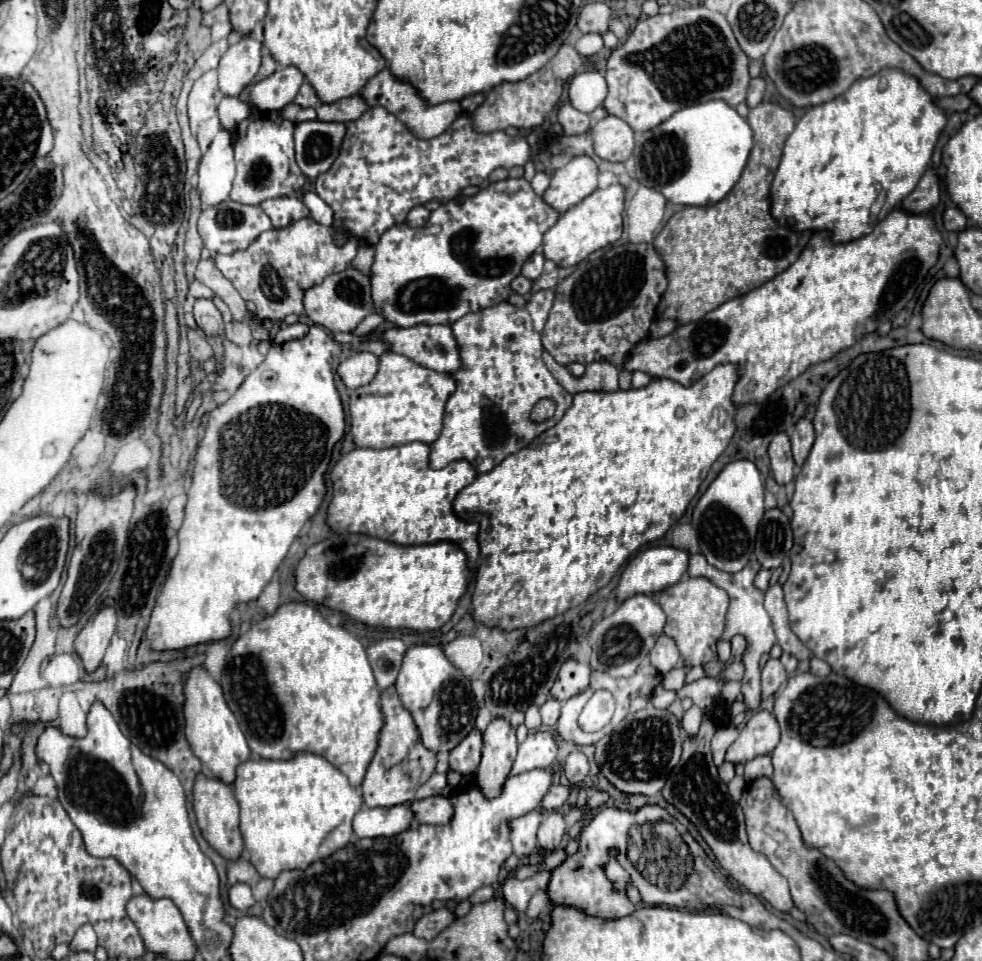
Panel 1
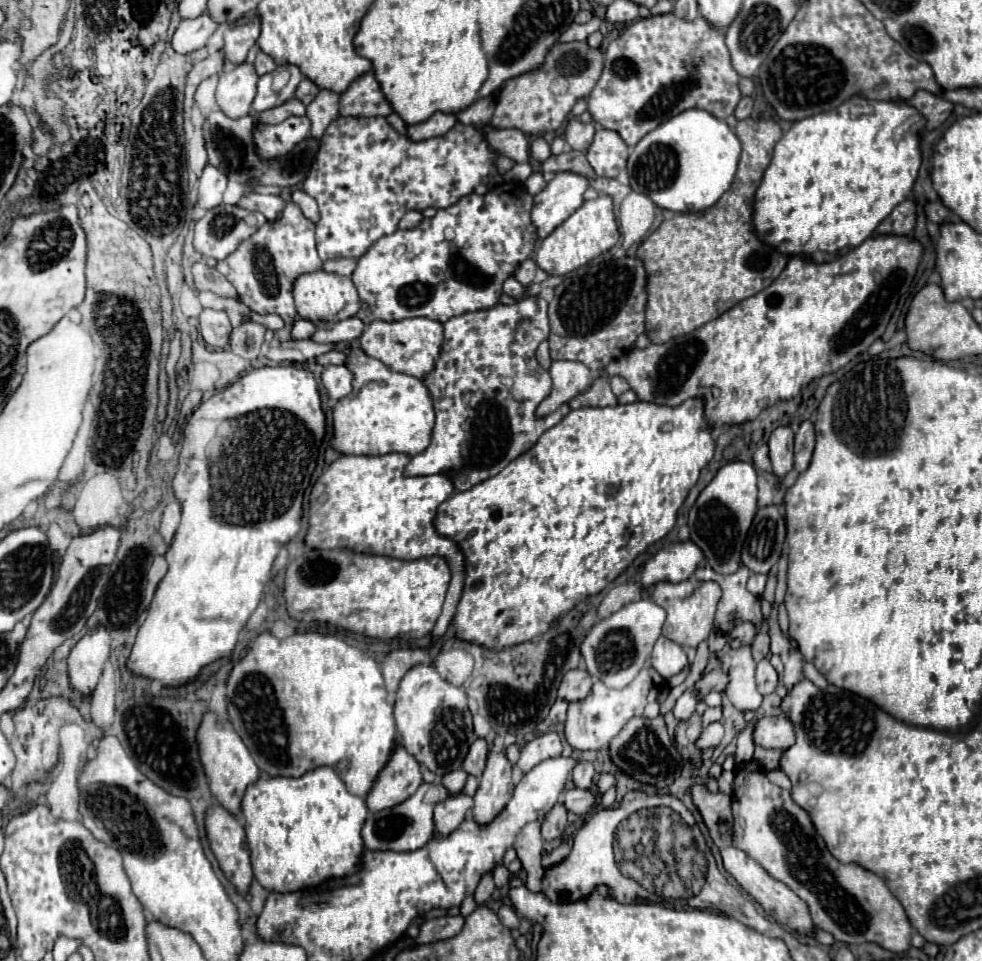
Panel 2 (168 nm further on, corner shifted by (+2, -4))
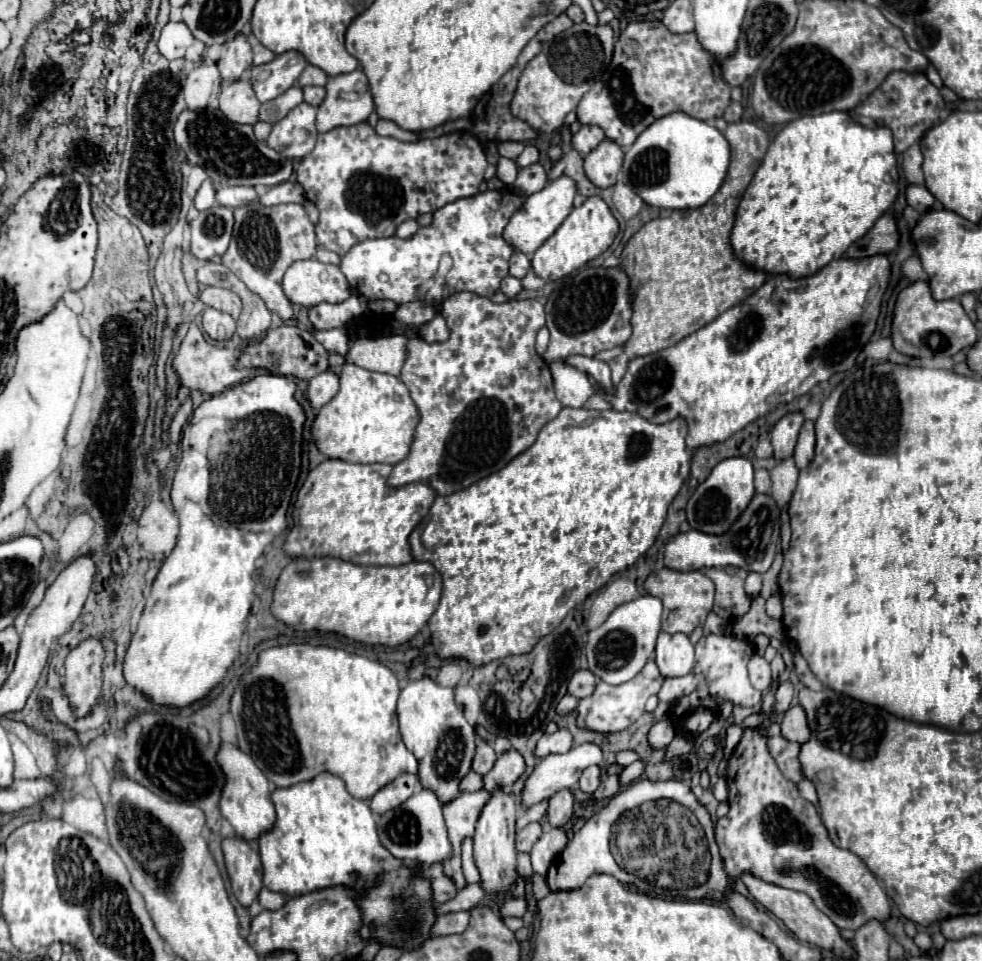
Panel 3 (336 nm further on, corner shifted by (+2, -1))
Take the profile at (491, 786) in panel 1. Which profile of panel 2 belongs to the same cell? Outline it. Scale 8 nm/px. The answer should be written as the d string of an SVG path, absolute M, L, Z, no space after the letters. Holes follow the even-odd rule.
M489 750L487 766L483 770L483 776L479 778L479 788L473 796L475 804L471 810L471 818L475 822L487 824L505 808L513 794L511 770L513 766L503 750Z

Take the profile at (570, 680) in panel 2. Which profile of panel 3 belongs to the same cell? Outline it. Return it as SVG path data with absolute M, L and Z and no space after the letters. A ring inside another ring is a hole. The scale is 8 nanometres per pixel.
M577 671L569 681L569 695L577 699L585 699L595 691L597 677L591 671Z

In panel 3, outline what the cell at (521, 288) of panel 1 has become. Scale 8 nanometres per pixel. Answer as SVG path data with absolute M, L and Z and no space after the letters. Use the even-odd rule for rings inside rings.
M505 277L505 279L501 281L501 291L503 291L509 299L513 299L521 289L523 289L523 287L521 287L521 281L515 279L515 277Z

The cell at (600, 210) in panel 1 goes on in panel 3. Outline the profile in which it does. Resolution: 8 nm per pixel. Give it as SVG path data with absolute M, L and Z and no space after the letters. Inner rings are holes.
M593 195L585 199L581 207L573 209L569 217L561 223L561 227L533 253L533 259L531 259L533 273L541 277L545 283L557 281L577 271L579 267L583 267L587 261L599 257L603 251L607 251L617 233L619 233L619 223L611 215L607 203L599 195Z

